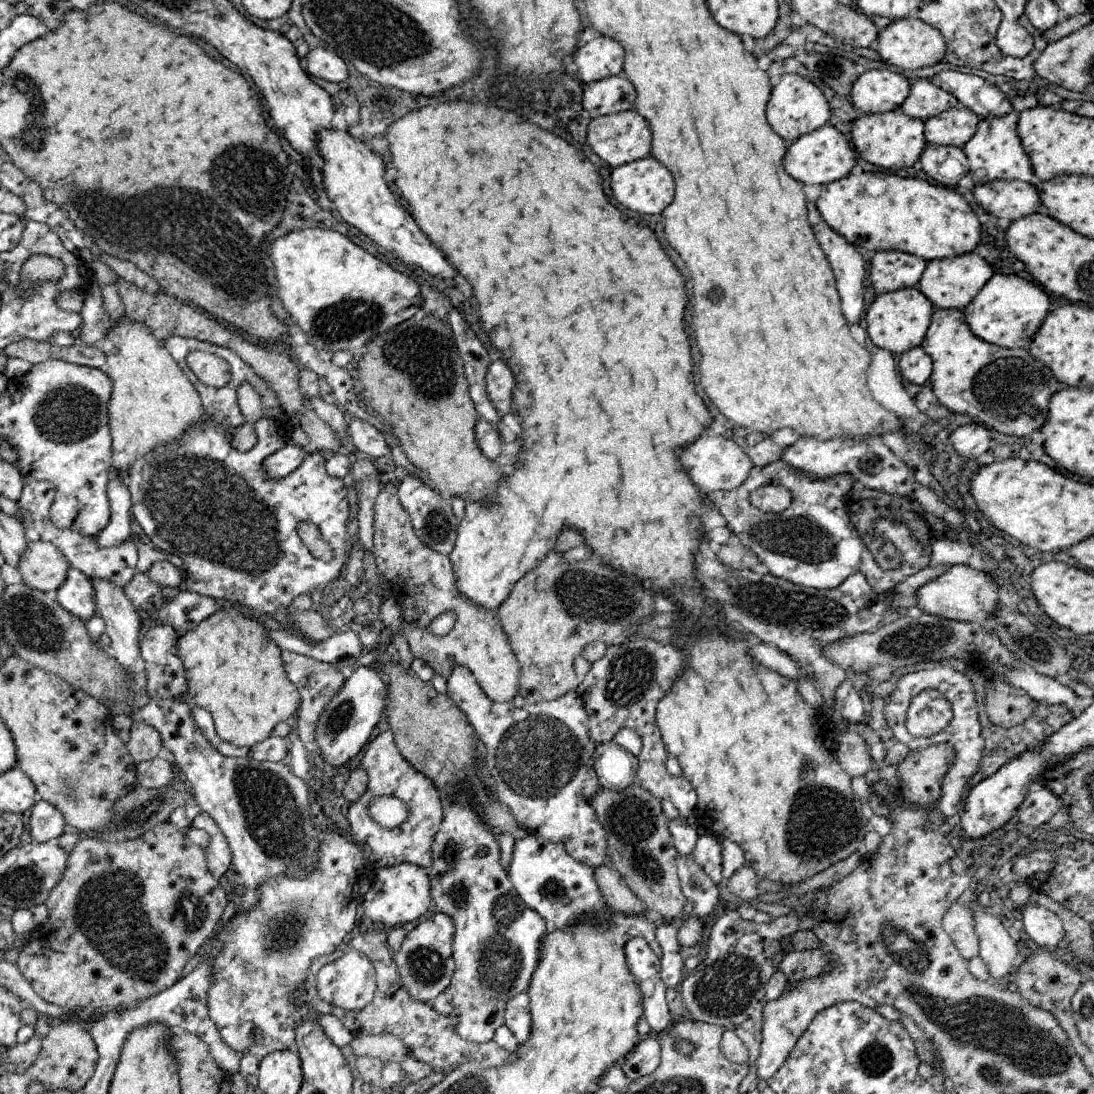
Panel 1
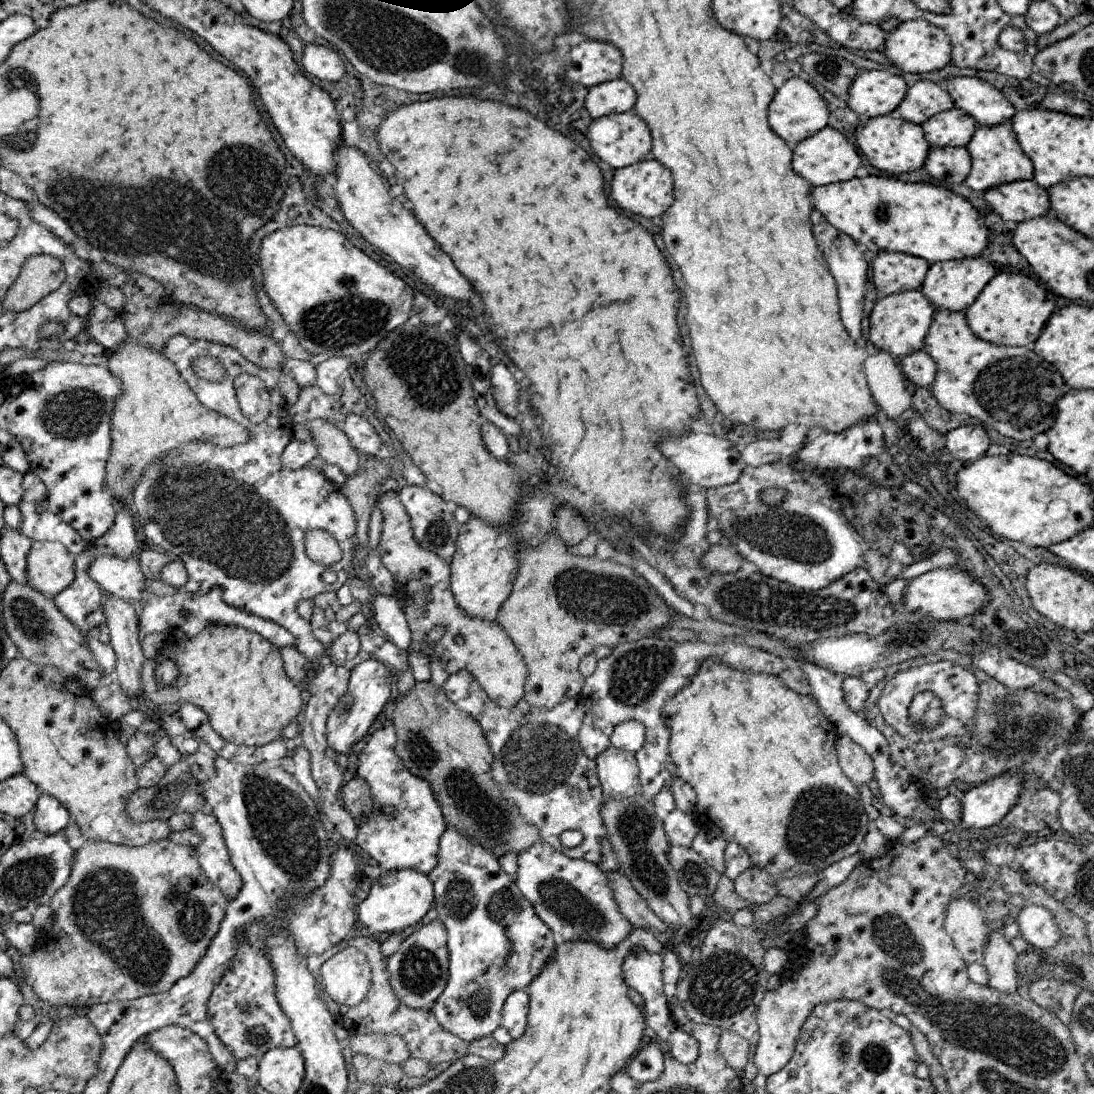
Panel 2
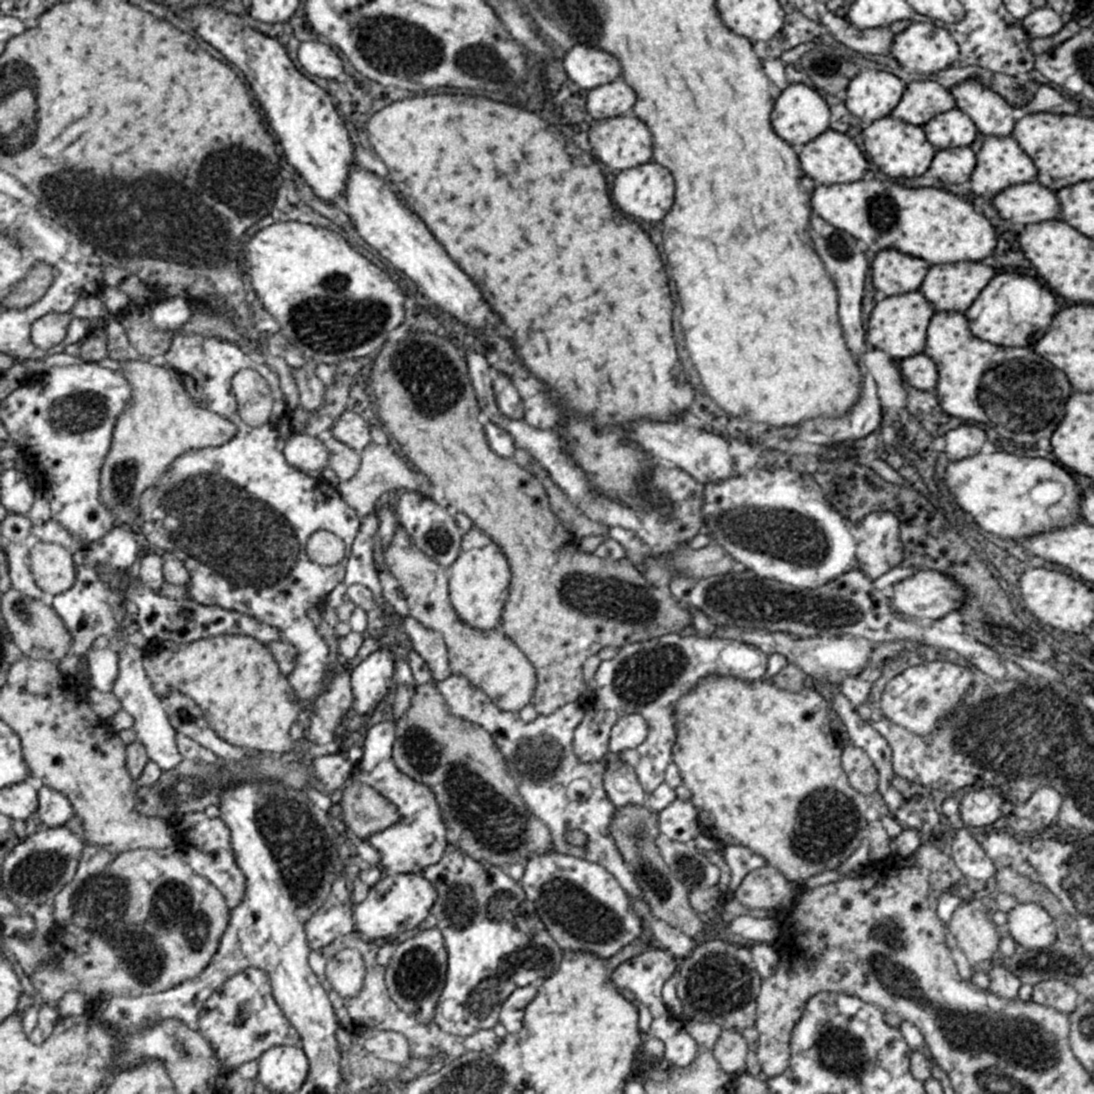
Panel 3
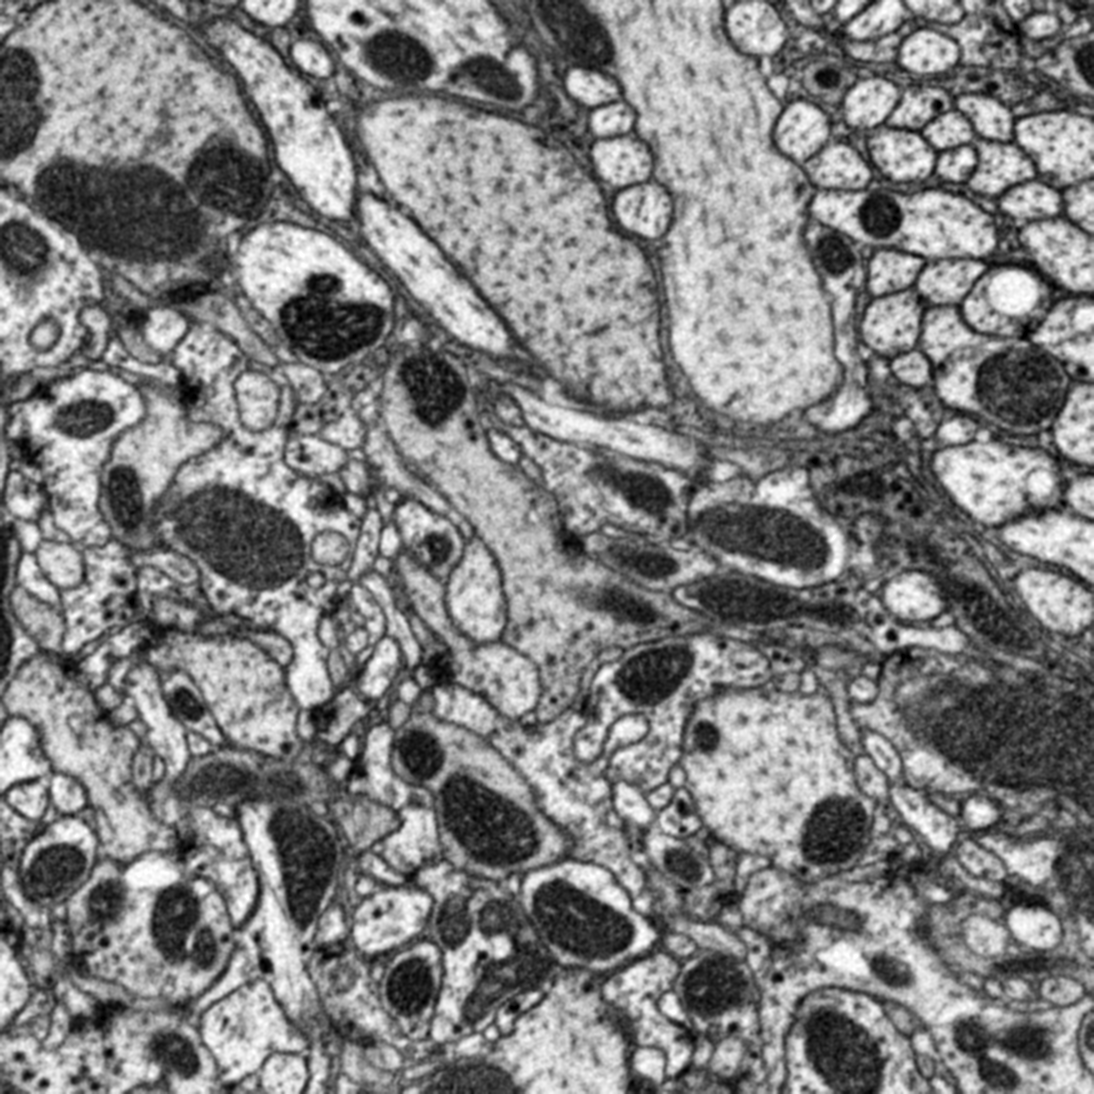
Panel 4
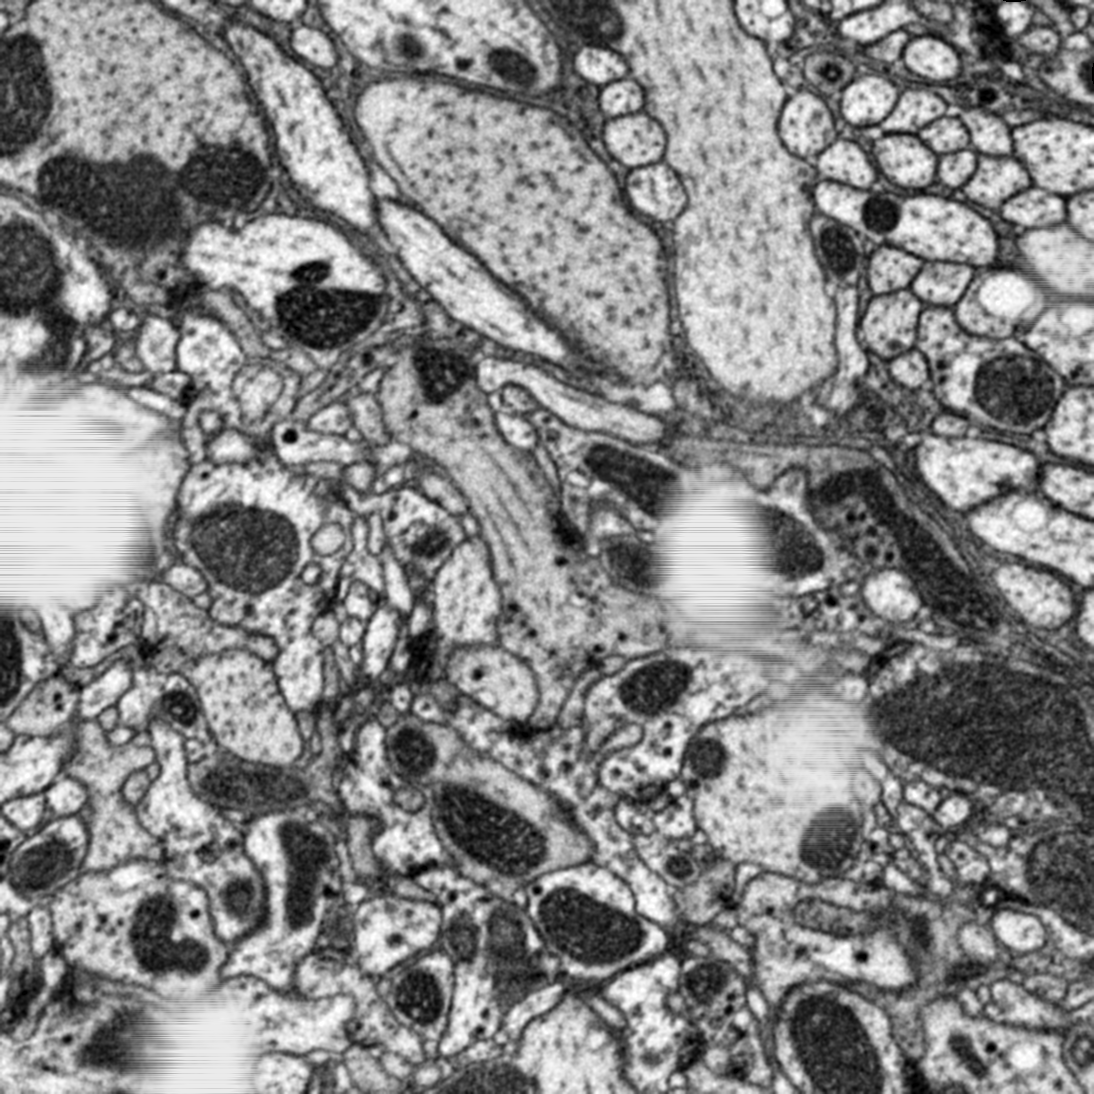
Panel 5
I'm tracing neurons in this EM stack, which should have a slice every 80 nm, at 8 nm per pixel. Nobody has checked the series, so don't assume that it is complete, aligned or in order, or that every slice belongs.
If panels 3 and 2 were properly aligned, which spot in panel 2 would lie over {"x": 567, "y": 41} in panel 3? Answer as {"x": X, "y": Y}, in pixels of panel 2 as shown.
{"x": 567, "y": 41}

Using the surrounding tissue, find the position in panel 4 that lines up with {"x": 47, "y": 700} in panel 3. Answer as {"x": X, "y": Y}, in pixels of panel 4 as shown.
{"x": 56, "y": 690}

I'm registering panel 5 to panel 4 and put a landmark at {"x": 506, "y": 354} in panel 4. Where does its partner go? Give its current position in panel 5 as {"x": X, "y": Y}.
{"x": 517, "y": 333}

